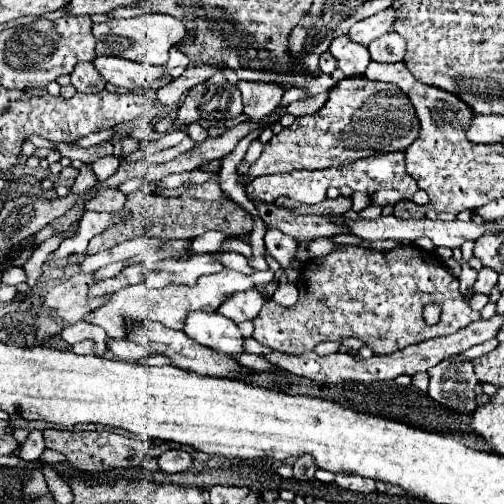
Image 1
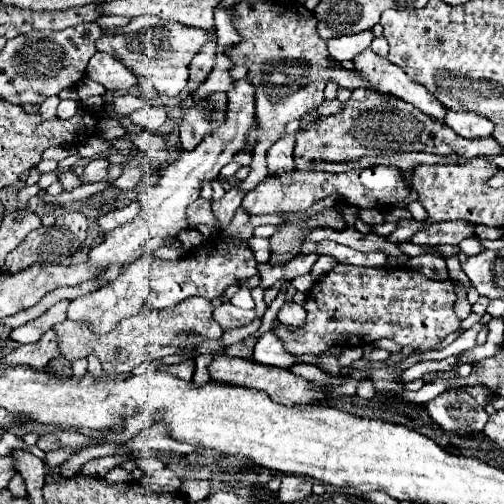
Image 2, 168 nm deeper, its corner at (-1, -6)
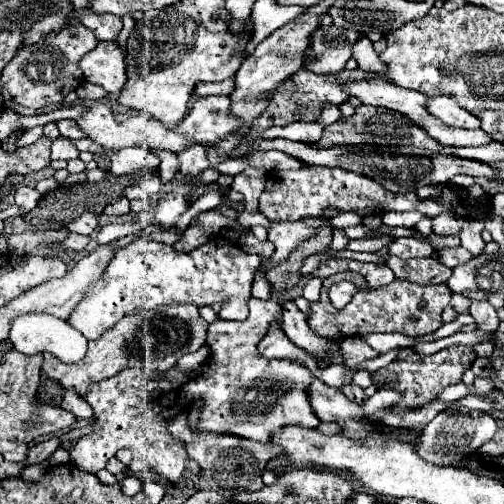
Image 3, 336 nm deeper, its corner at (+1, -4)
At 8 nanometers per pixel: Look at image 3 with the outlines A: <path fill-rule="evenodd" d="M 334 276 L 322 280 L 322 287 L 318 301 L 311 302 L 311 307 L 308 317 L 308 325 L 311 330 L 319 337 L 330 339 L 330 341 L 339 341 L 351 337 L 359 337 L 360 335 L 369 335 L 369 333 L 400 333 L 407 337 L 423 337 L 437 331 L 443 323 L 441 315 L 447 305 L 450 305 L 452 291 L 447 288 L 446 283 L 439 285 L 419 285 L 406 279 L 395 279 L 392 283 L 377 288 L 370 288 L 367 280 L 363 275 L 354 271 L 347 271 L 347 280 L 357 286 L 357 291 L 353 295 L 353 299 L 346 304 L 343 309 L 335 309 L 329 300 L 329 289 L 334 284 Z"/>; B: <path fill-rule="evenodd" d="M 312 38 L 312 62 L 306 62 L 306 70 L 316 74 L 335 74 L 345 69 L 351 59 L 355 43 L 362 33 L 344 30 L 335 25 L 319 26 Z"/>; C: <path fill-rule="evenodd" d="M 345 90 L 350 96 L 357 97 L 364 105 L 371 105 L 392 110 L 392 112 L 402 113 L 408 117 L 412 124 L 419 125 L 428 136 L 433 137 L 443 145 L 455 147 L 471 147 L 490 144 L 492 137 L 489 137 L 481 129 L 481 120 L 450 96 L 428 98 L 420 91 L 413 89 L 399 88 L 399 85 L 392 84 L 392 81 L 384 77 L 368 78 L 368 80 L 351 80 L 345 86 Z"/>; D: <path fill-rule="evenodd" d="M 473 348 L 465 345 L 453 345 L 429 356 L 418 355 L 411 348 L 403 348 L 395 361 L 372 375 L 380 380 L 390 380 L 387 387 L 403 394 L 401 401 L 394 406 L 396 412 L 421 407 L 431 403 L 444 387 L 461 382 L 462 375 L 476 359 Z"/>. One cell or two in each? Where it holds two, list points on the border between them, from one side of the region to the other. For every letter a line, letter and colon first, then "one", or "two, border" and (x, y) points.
A: one
B: one
C: two, border (427, 97), (426, 109), (445, 124), (471, 129), (480, 128)
D: one

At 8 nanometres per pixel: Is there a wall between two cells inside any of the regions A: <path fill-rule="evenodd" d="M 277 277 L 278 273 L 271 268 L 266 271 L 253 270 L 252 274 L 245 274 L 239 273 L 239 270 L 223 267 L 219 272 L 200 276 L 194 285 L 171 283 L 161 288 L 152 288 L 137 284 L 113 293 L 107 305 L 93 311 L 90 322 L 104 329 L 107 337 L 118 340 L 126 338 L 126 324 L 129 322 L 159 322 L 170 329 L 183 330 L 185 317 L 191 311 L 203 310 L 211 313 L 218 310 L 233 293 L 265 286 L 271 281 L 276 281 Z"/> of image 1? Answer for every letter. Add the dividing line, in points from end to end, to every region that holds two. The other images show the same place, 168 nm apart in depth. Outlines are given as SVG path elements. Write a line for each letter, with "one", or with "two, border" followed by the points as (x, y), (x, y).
A: one

